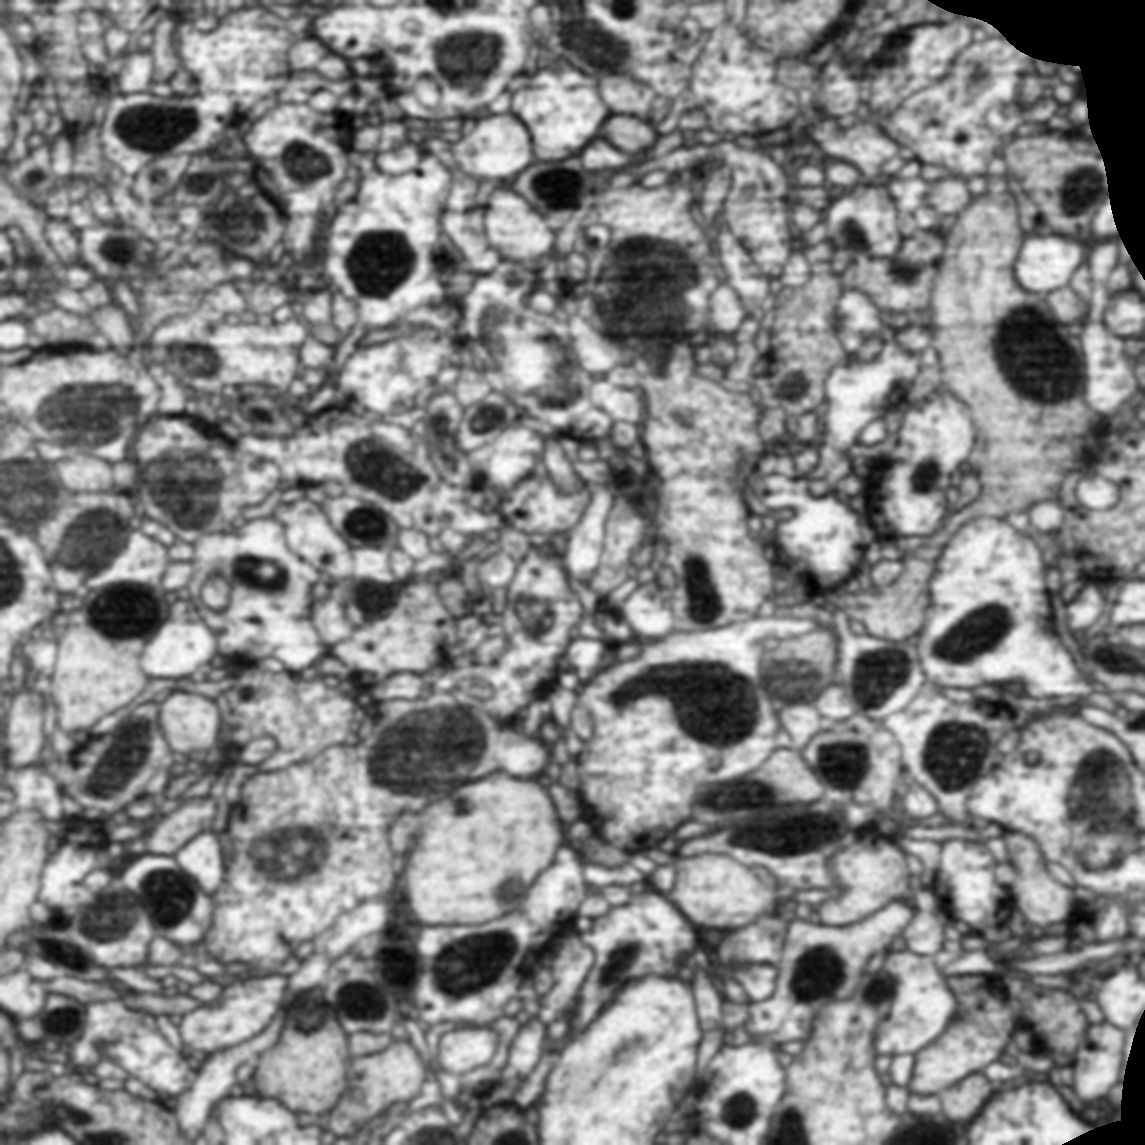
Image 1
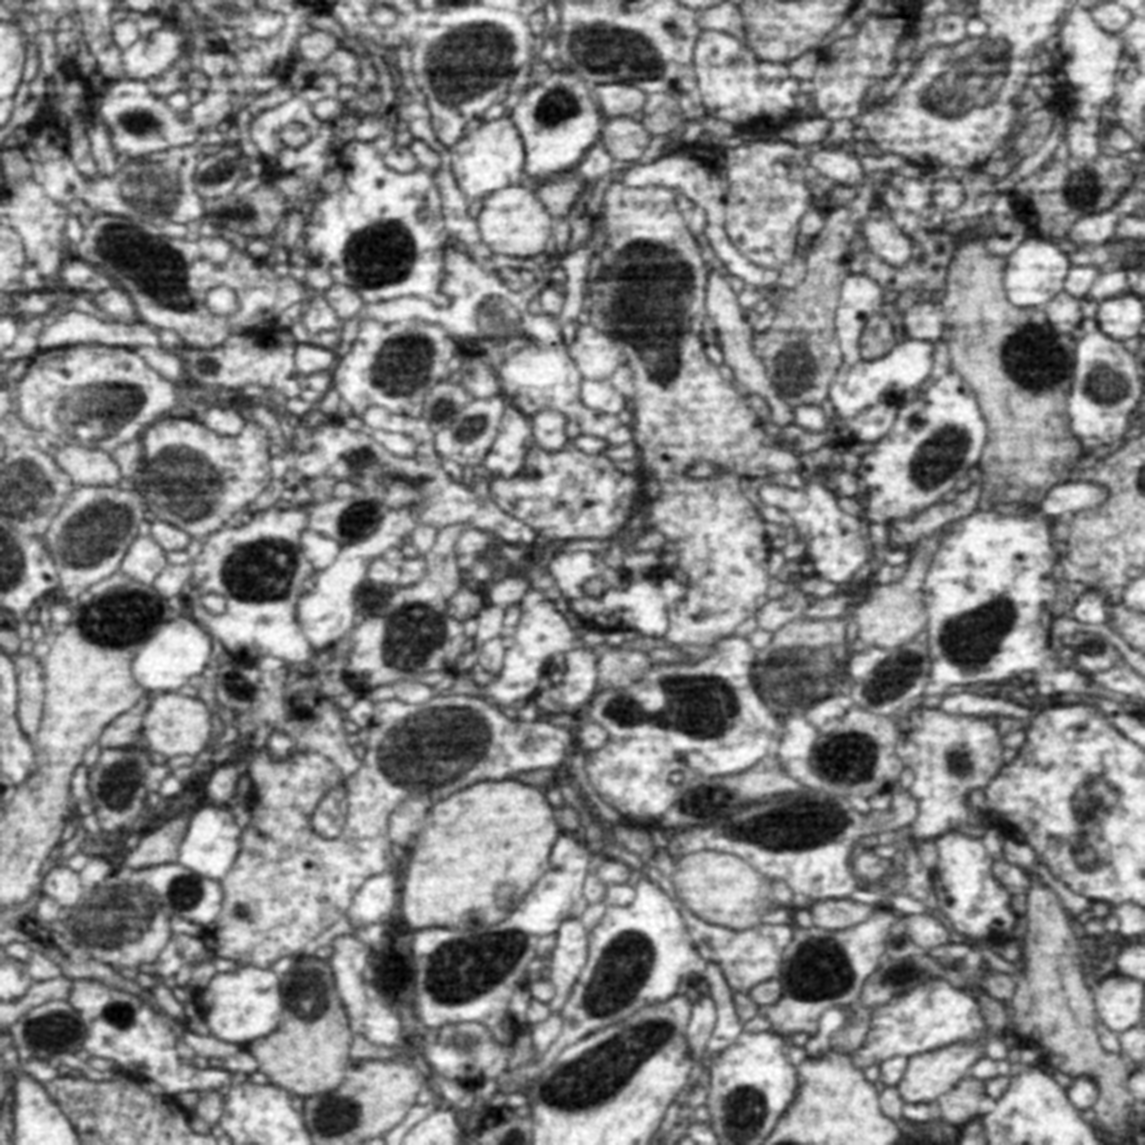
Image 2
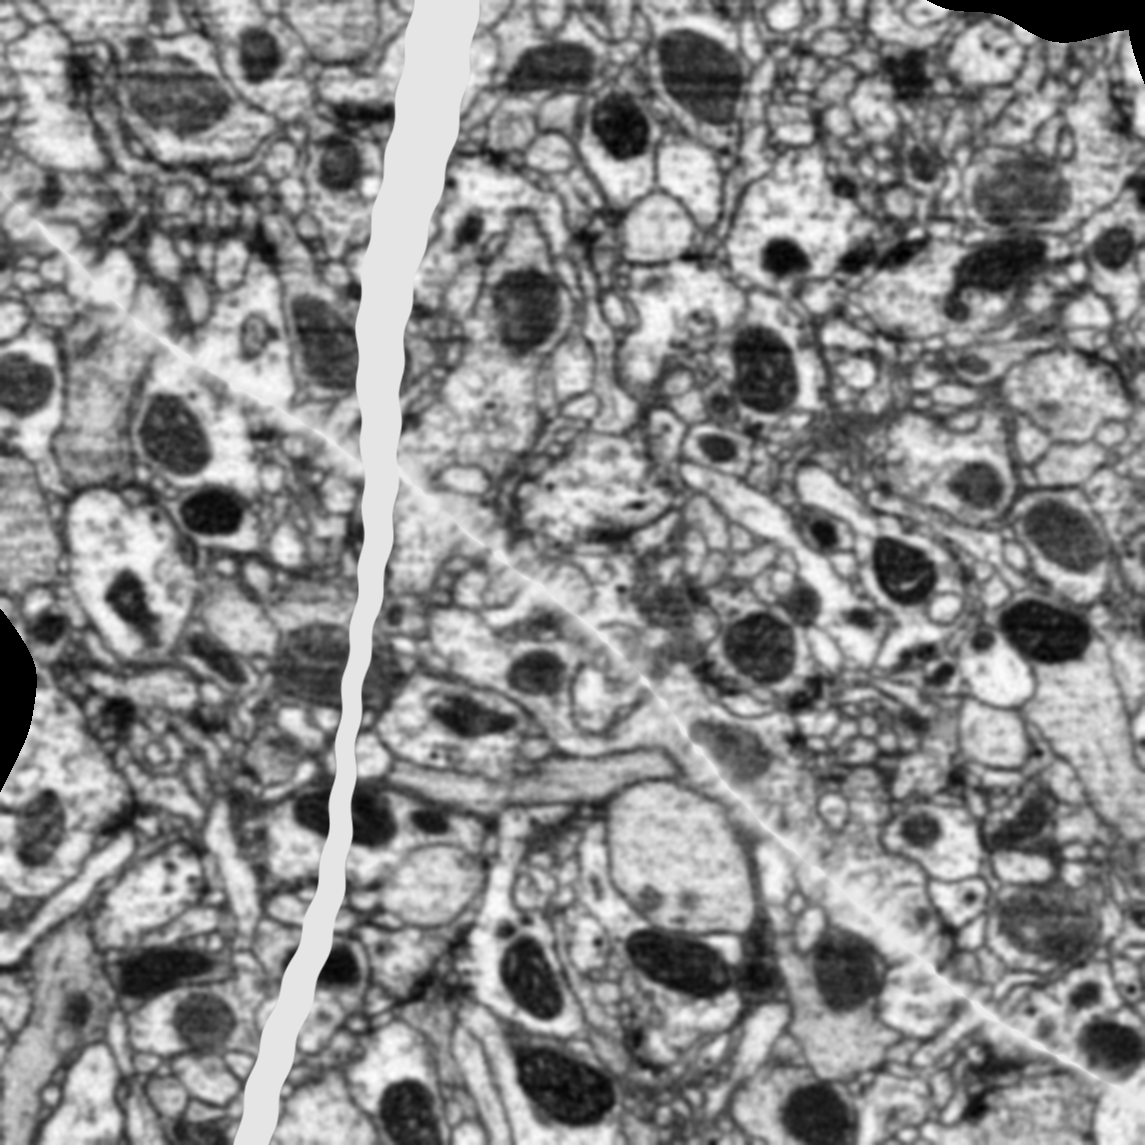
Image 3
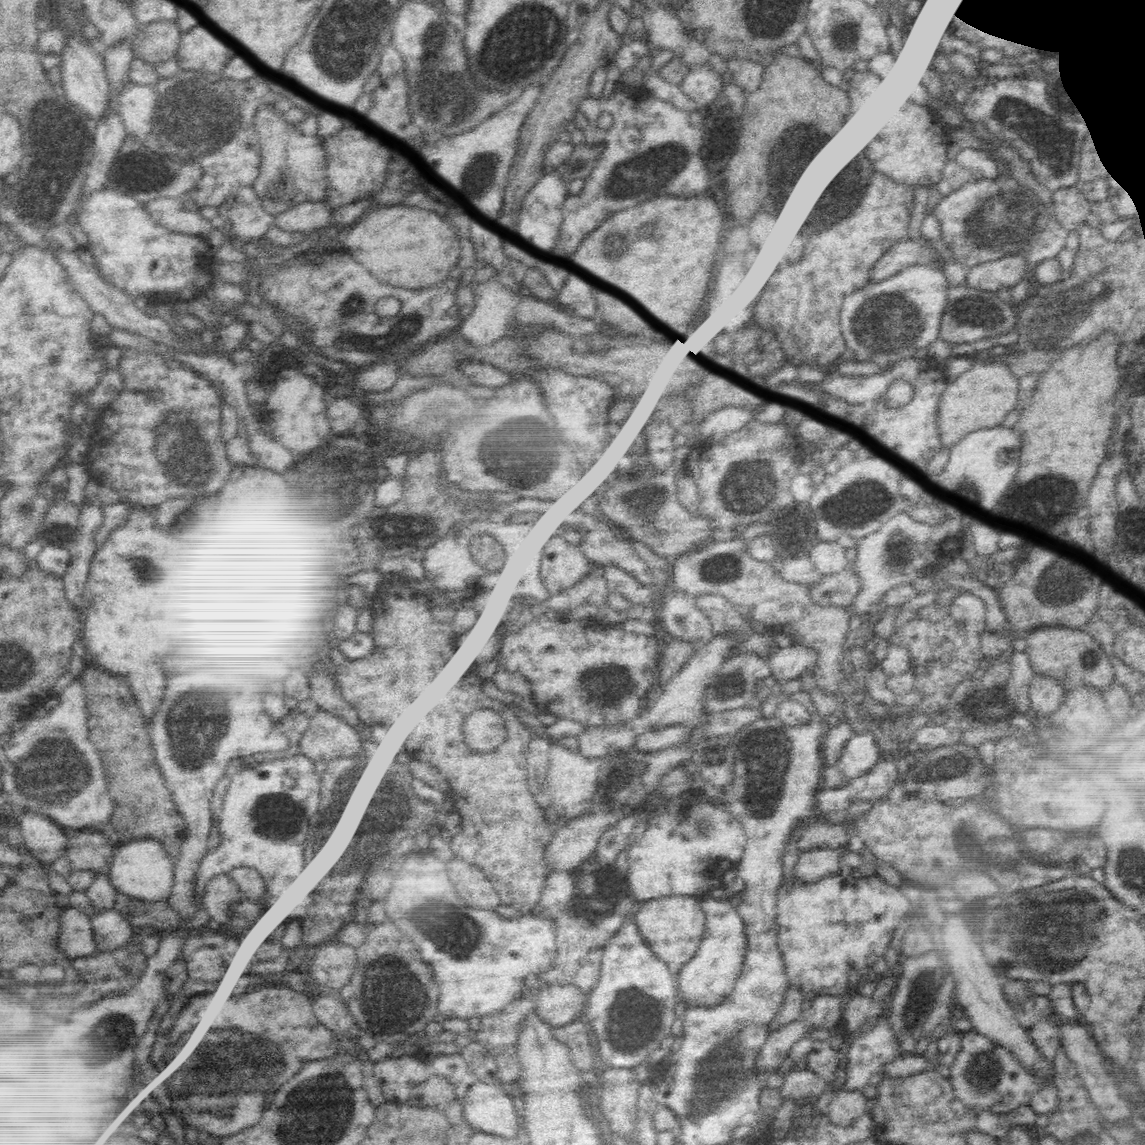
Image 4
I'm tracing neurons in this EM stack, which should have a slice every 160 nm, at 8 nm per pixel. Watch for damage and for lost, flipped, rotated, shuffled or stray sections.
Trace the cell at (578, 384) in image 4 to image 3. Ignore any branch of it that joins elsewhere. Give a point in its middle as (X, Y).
(596, 701)

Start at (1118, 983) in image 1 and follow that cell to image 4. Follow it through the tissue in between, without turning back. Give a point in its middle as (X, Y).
(4, 151)

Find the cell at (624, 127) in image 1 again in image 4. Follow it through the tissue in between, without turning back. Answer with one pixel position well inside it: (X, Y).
(556, 1004)

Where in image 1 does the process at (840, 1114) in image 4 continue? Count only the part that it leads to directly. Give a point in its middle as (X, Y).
(306, 54)

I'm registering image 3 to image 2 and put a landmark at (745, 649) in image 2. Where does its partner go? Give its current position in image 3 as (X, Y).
(405, 647)

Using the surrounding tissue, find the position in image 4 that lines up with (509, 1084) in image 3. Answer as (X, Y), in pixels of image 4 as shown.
(455, 71)

